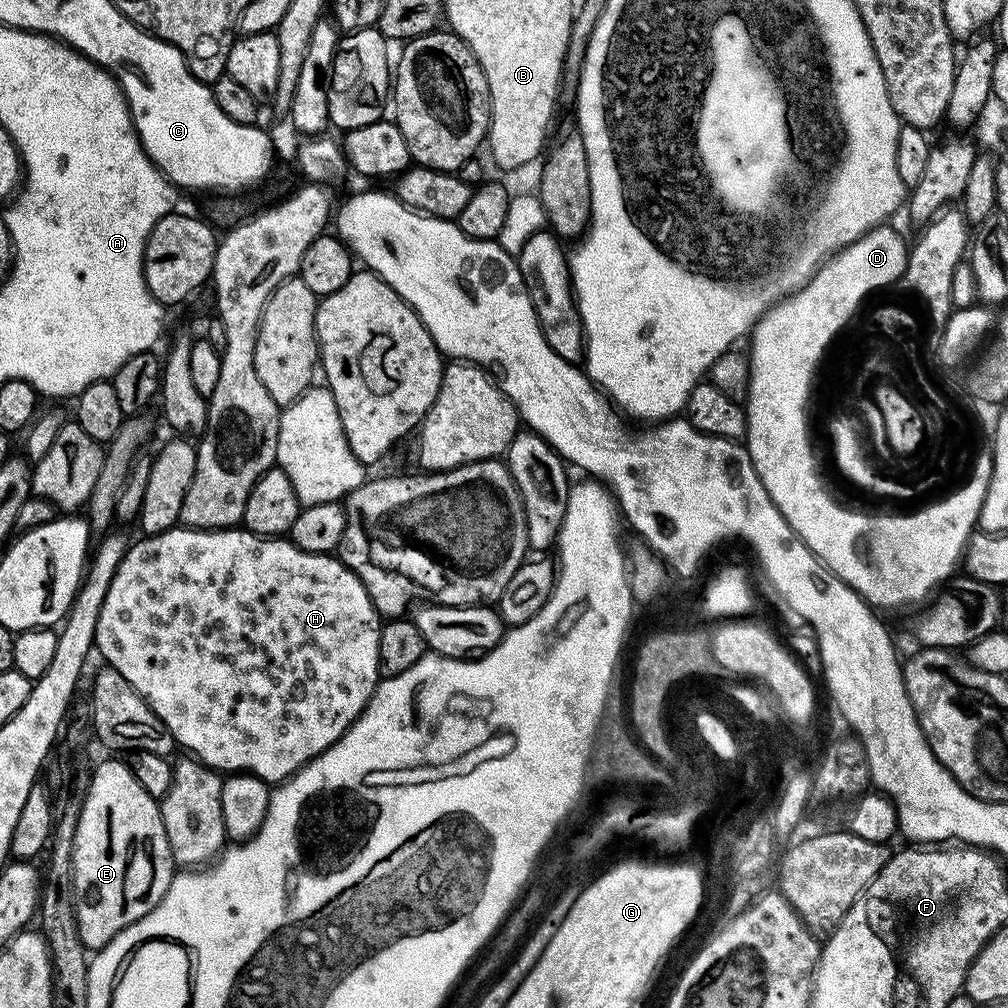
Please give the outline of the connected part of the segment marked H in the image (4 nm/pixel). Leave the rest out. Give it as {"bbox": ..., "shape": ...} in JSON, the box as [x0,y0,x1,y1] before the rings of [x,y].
{"bbox":[95,526,382,786],"shape":[[[177,526],[168,528],[160,532],[157,536],[145,535],[144,540],[140,540],[131,545],[131,554],[124,556],[106,590],[106,598],[102,602],[102,608],[98,614],[98,626],[96,627],[95,651],[101,652],[105,656],[107,667],[113,668],[118,674],[122,674],[127,682],[140,697],[148,703],[151,715],[156,716],[162,723],[168,724],[168,732],[184,748],[189,748],[191,755],[195,757],[205,768],[213,769],[220,774],[251,774],[263,780],[269,786],[275,786],[281,780],[288,779],[299,770],[303,764],[313,760],[320,752],[325,752],[332,744],[336,744],[348,733],[348,728],[360,715],[364,713],[368,706],[368,700],[376,691],[377,684],[382,679],[382,665],[380,662],[380,630],[382,627],[382,617],[372,604],[372,599],[368,597],[368,591],[364,589],[364,583],[357,578],[351,570],[342,563],[335,555],[321,554],[319,552],[304,552],[299,543],[288,541],[288,538],[269,538],[267,536],[255,536],[243,526],[229,526],[227,528],[213,528],[205,530],[193,528],[191,526]]]}

